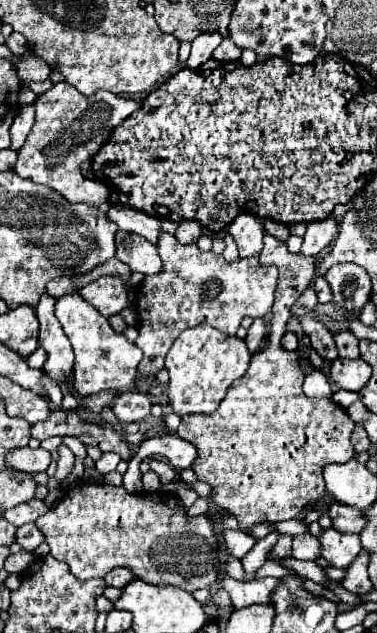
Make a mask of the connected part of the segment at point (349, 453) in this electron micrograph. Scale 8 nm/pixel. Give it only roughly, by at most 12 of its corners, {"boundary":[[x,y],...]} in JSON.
{"boundary":[[270,234],[268,342],[216,412],[182,416],[244,532],[326,494],[354,422],[302,392],[280,338],[316,260]]}

